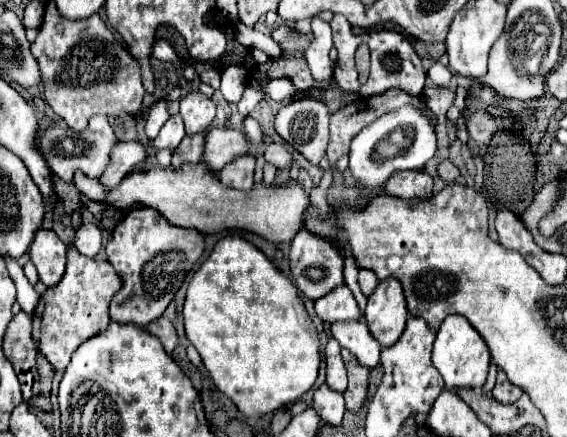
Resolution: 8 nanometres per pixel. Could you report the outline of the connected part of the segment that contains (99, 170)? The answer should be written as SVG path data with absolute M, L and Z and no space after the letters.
M104 115L92 117L86 131L80 131L80 133L74 133L68 127L50 127L50 129L40 129L40 135L42 135L40 151L44 151L44 157L48 159L52 173L56 173L64 181L72 181L76 171L82 171L90 179L98 179L110 163L112 149L120 143L120 139L114 135L114 131Z

